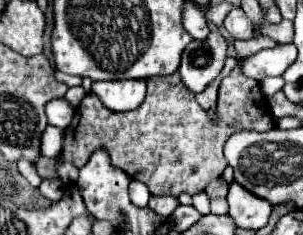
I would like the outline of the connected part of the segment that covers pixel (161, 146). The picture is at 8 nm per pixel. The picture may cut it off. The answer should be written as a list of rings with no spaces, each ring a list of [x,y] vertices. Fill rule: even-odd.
[[[237,66],[219,86],[217,118],[211,118],[203,110],[195,94],[187,90],[179,78],[179,72],[159,78],[149,78],[147,96],[135,110],[113,114],[99,102],[99,96],[89,92],[79,104],[71,126],[65,130],[65,144],[59,156],[39,158],[35,162],[37,172],[43,180],[57,178],[57,164],[71,162],[81,168],[95,148],[107,148],[113,166],[125,170],[131,178],[147,184],[155,196],[179,196],[181,192],[199,194],[205,186],[219,178],[228,164],[223,156],[227,138],[243,128],[271,130],[273,118],[261,96],[259,82],[245,78]]]

